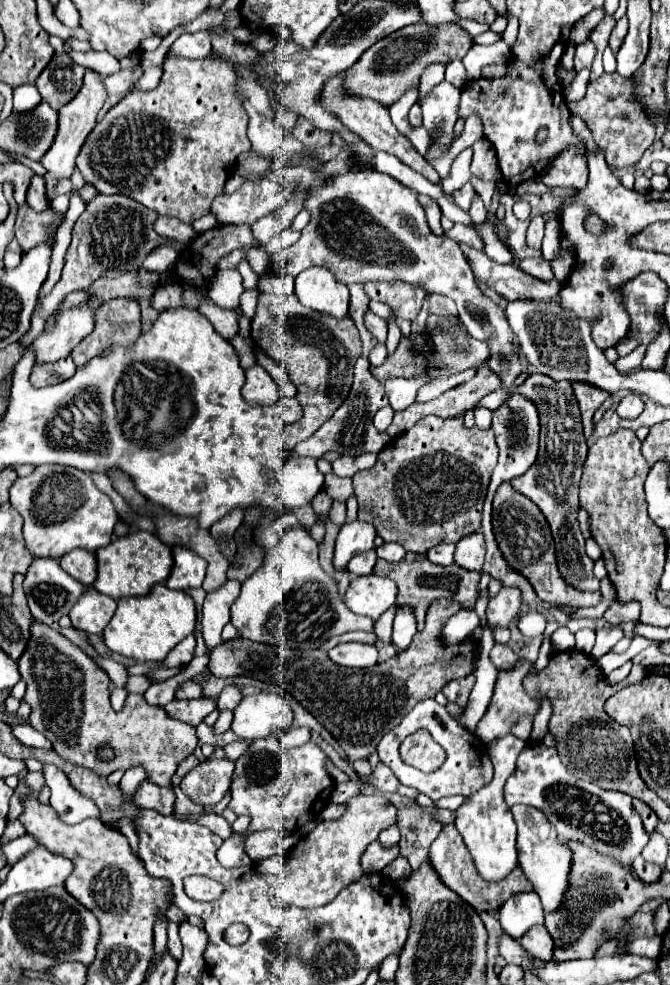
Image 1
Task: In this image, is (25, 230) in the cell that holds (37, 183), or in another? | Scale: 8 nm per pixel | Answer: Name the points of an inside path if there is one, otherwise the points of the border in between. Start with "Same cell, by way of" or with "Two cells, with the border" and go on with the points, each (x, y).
Two cells, with the border (25, 203), (28, 206), (30, 206), (30, 208), (36, 210), (36, 212), (41, 212), (42, 210), (48, 209), (50, 207)

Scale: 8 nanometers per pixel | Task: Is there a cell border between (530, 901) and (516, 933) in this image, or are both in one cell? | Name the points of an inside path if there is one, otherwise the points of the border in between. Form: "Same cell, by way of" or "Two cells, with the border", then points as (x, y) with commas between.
Same cell, by way of (527, 917)

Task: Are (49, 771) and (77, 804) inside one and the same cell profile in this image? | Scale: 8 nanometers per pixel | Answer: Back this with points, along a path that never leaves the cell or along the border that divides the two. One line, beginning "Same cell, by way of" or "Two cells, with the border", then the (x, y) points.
Same cell, by way of (60, 788)

